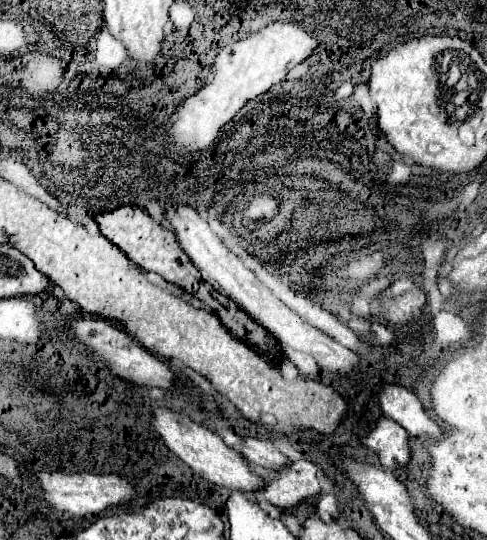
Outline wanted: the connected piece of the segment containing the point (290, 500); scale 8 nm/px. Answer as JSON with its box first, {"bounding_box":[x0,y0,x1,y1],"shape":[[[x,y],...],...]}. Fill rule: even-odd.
{"bounding_box":[254,460,322,510],"shape":[[[296,460],[282,472],[270,474],[266,490],[254,494],[256,500],[270,500],[280,510],[298,508],[306,500],[316,500],[322,490],[322,468],[310,460]]]}

